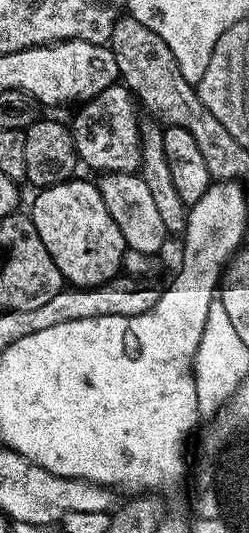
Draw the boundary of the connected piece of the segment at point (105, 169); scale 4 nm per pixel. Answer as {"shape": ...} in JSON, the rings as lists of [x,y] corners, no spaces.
{"shape":[[[123,84],[111,86],[98,92],[98,96],[83,103],[77,110],[80,111],[77,112],[76,119],[70,122],[77,159],[83,165],[85,162],[92,170],[100,170],[101,175],[137,173],[142,162],[142,114],[131,90]]]}

